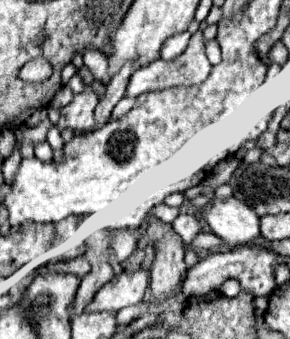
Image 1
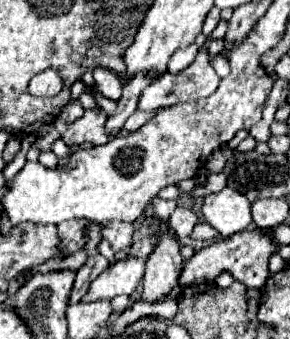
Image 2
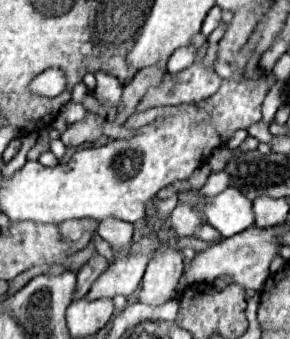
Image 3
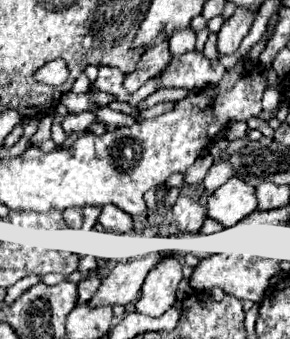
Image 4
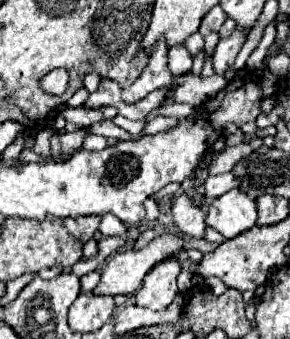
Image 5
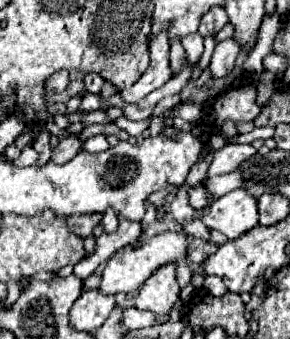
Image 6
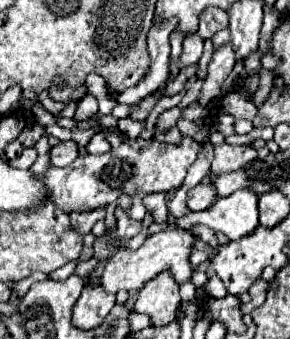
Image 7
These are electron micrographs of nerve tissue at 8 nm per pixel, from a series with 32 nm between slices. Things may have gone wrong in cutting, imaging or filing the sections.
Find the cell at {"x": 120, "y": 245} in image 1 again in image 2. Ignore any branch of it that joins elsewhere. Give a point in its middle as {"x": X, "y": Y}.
{"x": 120, "y": 234}

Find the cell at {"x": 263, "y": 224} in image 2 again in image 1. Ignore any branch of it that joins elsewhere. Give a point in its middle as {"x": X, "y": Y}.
{"x": 278, "y": 227}

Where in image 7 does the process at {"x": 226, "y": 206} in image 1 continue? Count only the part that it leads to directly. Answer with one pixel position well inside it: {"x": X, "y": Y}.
{"x": 237, "y": 216}

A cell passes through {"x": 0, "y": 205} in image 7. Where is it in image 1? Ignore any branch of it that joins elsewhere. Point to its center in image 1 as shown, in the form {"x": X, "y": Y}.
{"x": 104, "y": 173}

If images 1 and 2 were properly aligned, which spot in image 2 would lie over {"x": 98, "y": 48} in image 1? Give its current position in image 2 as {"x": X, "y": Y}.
{"x": 108, "y": 64}

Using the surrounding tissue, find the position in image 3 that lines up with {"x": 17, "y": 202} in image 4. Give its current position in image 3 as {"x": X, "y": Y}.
{"x": 16, "y": 211}

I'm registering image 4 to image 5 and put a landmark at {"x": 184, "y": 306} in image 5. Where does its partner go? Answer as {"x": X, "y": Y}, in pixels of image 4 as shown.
{"x": 183, "y": 313}

